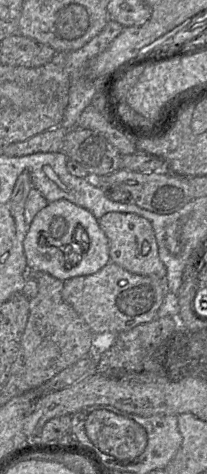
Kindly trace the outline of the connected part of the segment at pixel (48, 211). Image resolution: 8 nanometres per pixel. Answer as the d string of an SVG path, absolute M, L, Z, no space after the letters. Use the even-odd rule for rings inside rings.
M65 199L48 203L35 215L23 241L23 250L27 270L43 271L63 282L77 276L92 275L110 262L110 240L101 229L98 219L88 210ZM77 227L81 227L86 232L87 243L82 241L82 245L75 249L75 230Z

